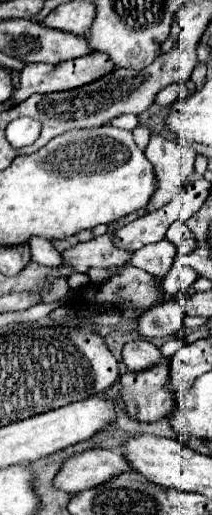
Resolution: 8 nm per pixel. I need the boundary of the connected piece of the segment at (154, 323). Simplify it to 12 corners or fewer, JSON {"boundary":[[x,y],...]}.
{"boundary":[[167,297],[137,319],[143,337],[167,337],[181,329],[183,307]]}

